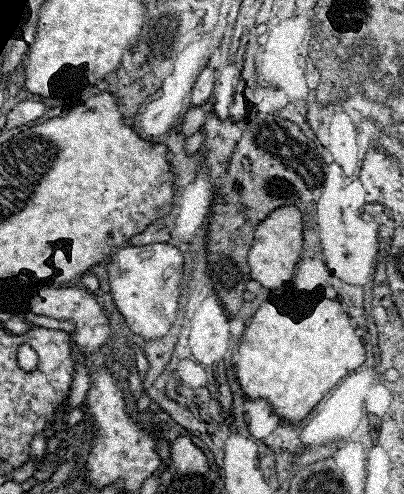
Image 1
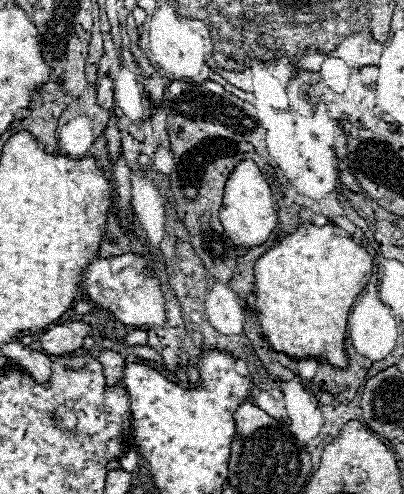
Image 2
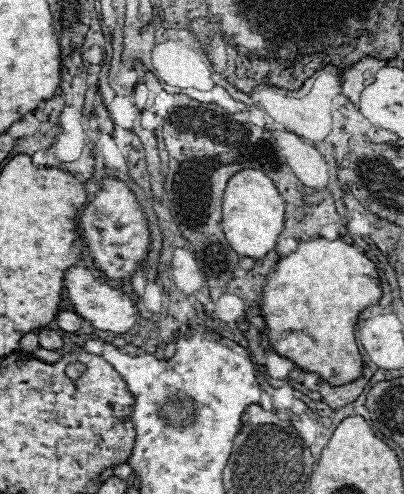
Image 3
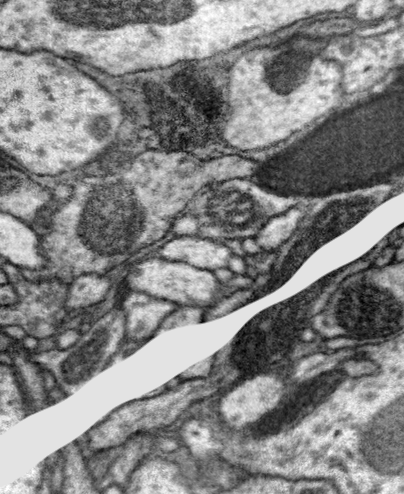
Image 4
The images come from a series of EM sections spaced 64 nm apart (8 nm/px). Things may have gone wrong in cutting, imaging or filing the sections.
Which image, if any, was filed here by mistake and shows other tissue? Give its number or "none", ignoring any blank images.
4

